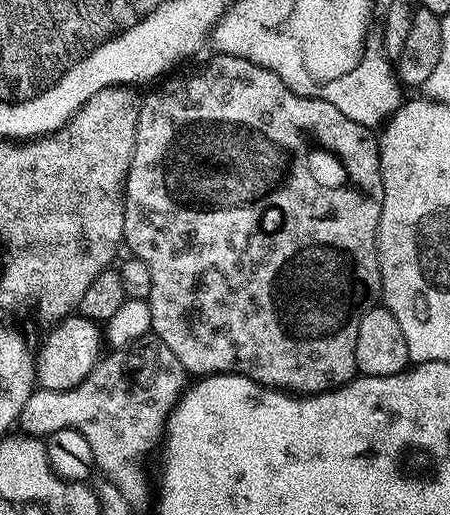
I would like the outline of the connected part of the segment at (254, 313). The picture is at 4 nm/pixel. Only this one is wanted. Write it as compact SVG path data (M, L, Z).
M222 53L212 54L212 59L207 59L196 71L187 71L184 75L172 74L164 78L156 91L142 96L137 117L137 141L133 149L133 161L129 165L127 186L123 189L123 212L125 225L123 226L123 243L128 247L134 258L145 261L149 265L149 278L153 280L153 289L149 289L147 308L151 310L151 331L154 338L161 340L169 349L173 349L173 357L181 361L183 370L191 377L206 377L208 375L244 375L259 383L284 393L294 393L299 397L320 395L322 391L332 391L334 387L344 387L351 379L356 378L355 350L357 349L357 328L361 326L361 317L369 308L380 302L383 286L381 285L381 269L379 268L379 222L383 208L383 174L379 168L379 144L376 136L368 128L361 126L357 121L345 117L337 105L329 105L329 101L310 99L304 95L293 93L269 69L261 65L253 65L253 61L245 61L241 57L233 57Z

